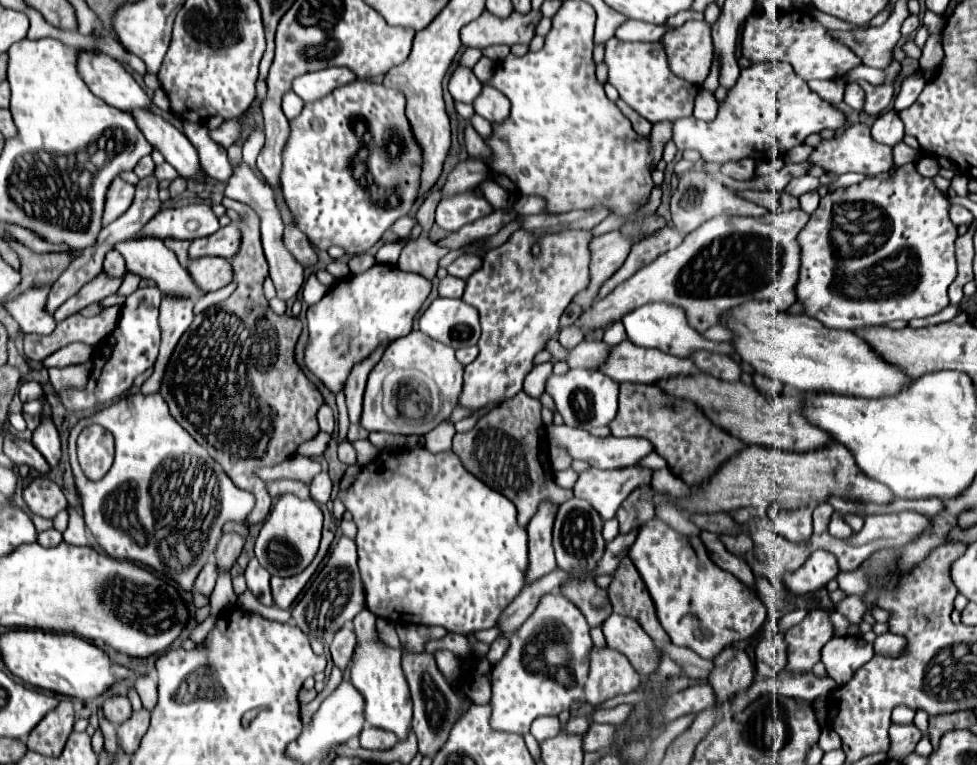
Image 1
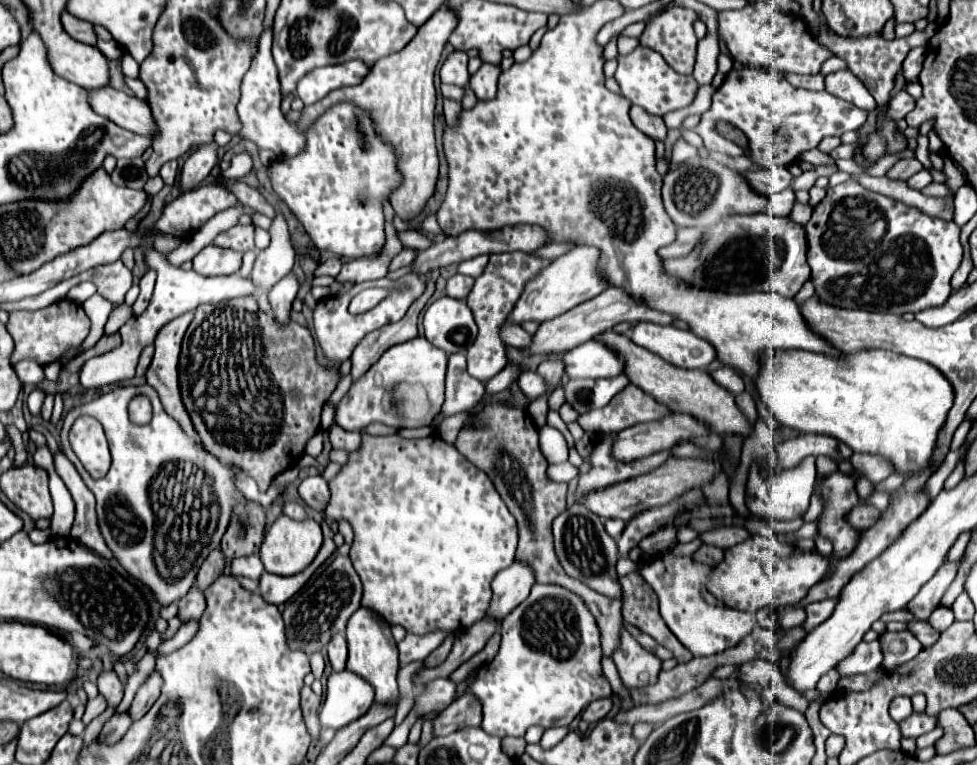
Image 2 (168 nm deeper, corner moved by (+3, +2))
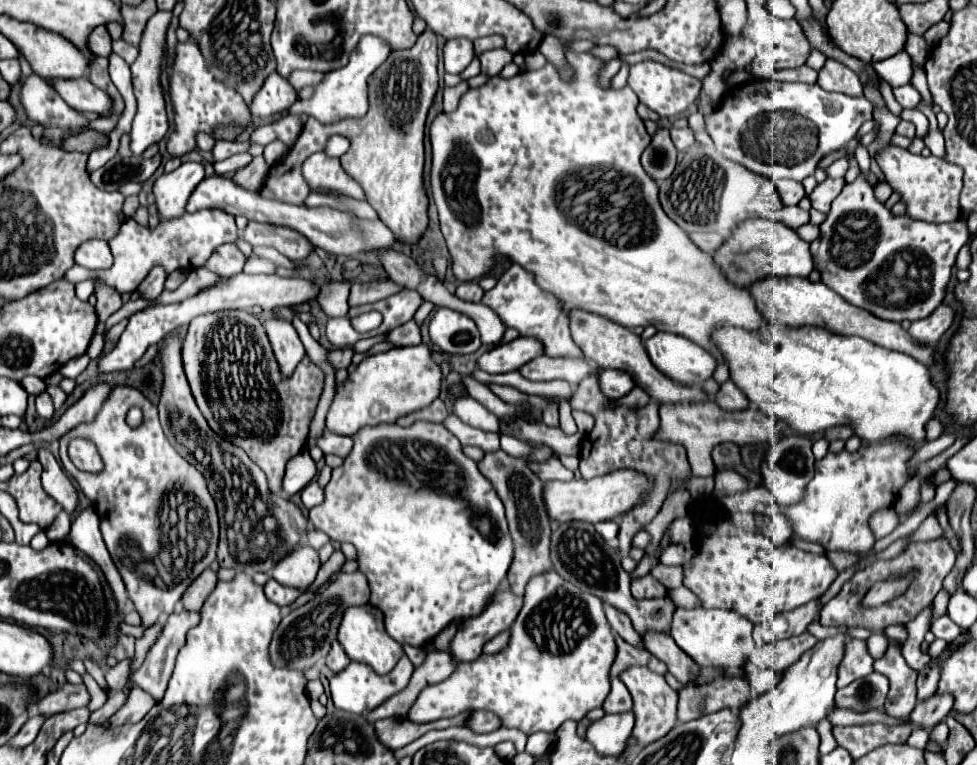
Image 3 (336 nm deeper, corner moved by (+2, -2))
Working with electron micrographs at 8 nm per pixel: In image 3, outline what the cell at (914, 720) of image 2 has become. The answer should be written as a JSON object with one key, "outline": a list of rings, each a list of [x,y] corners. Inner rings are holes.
{"outline":[[[931,696],[925,702],[917,702],[917,706],[911,712],[911,722],[917,728],[933,728],[937,726],[949,712],[951,712],[951,704],[953,700],[949,700],[949,696]]]}

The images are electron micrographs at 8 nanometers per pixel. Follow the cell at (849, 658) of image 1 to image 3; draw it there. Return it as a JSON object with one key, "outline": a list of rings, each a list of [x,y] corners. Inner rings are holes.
{"outline":[[[891,640],[883,658],[875,660],[875,672],[881,672],[889,678],[890,689],[885,703],[885,712],[891,718],[907,720],[913,706],[917,704],[917,672],[907,666],[901,654],[901,640]]]}

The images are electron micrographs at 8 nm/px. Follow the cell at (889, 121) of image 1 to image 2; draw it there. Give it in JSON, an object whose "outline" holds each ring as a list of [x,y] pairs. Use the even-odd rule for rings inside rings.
{"outline":[[[906,90],[896,92],[896,94],[892,96],[892,100],[890,100],[888,116],[890,116],[892,120],[900,120],[900,118],[904,118],[904,116],[914,108],[914,102],[916,102],[916,100],[914,100]]]}

